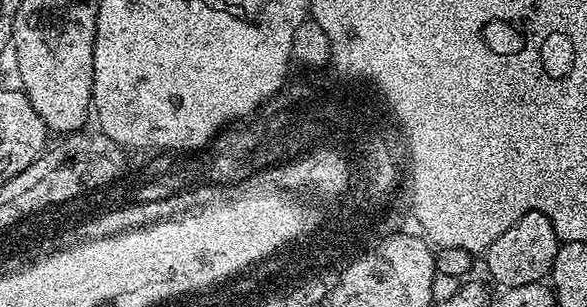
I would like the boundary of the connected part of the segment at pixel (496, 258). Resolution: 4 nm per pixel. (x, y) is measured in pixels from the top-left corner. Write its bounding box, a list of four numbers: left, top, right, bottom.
[488,211,561,289]

